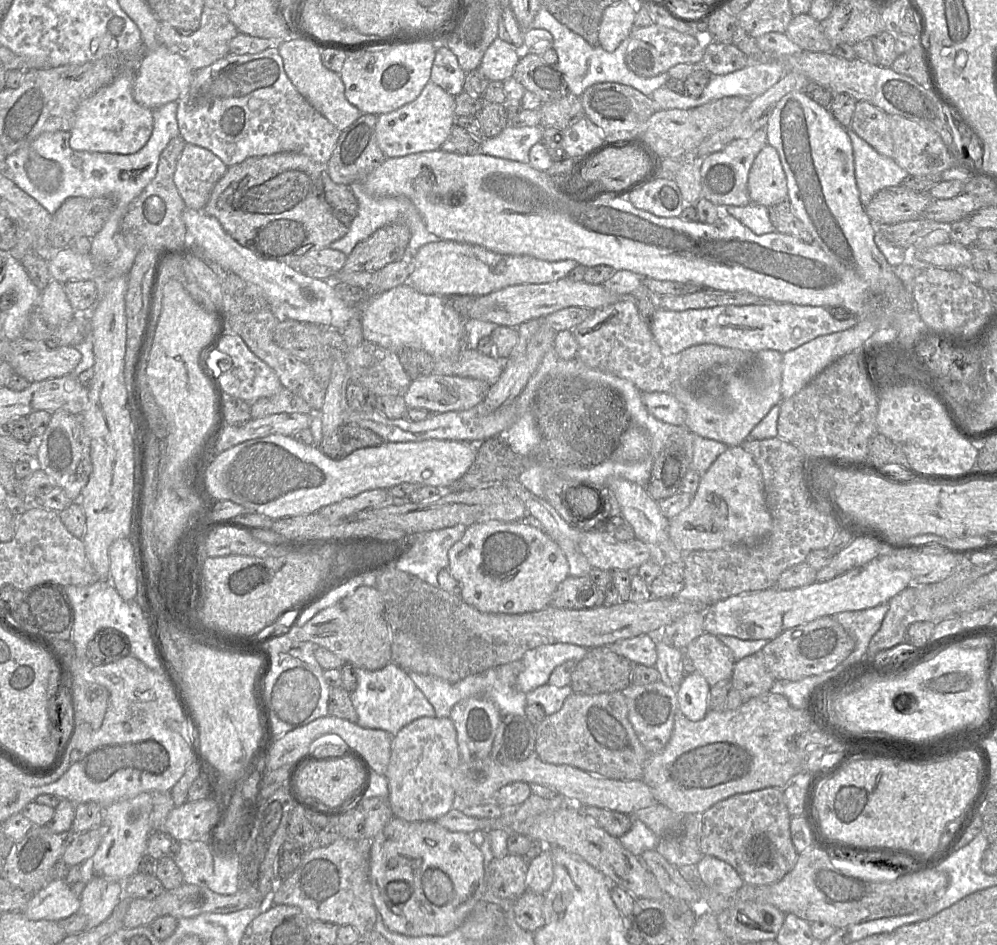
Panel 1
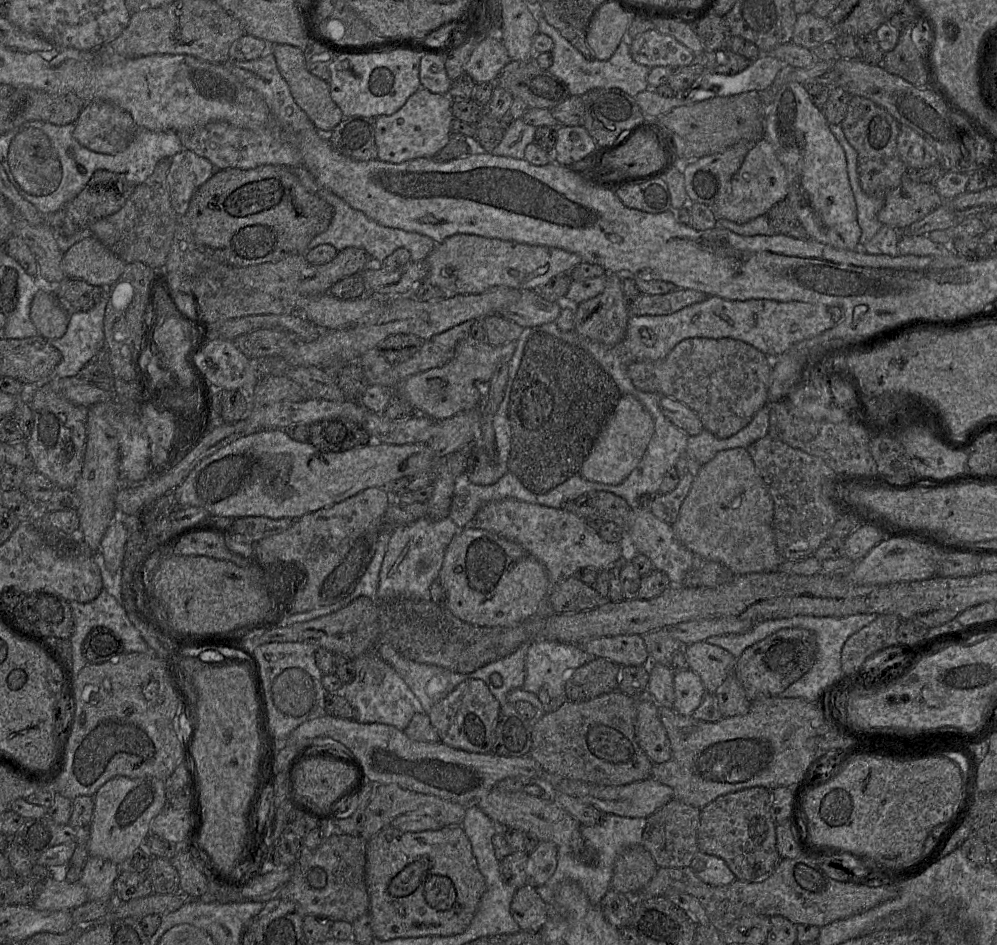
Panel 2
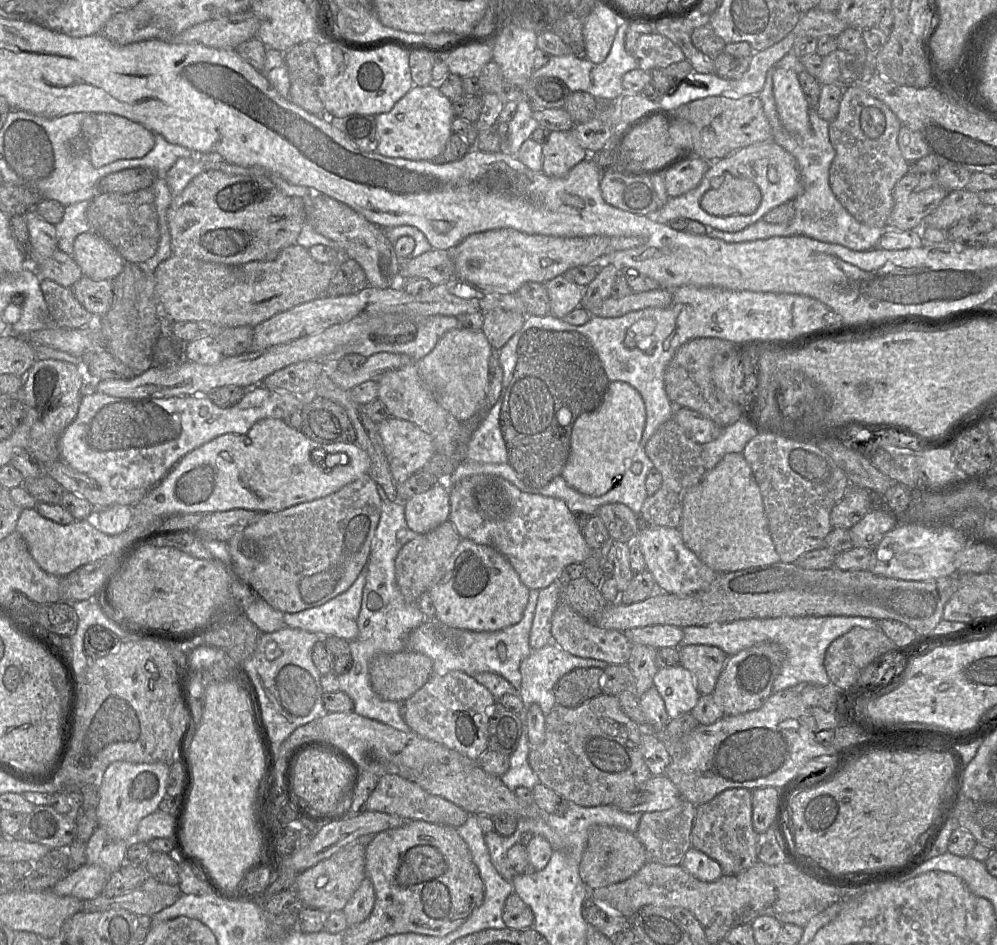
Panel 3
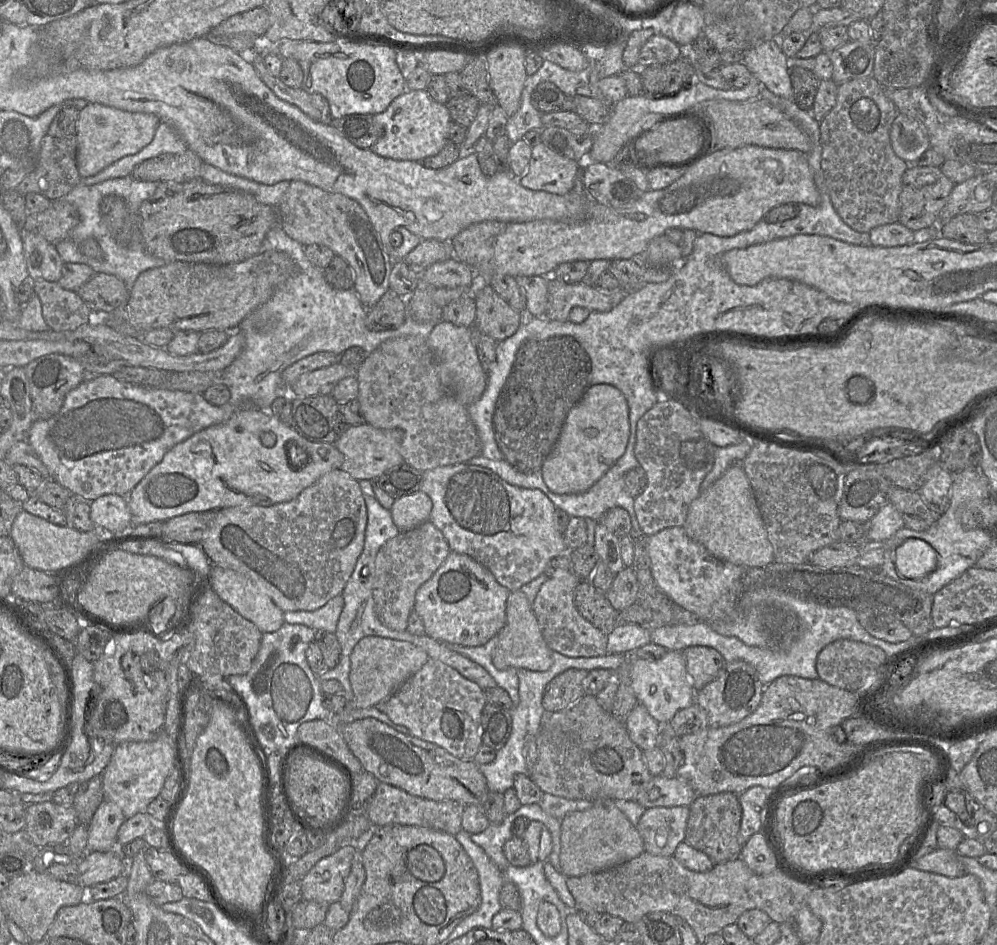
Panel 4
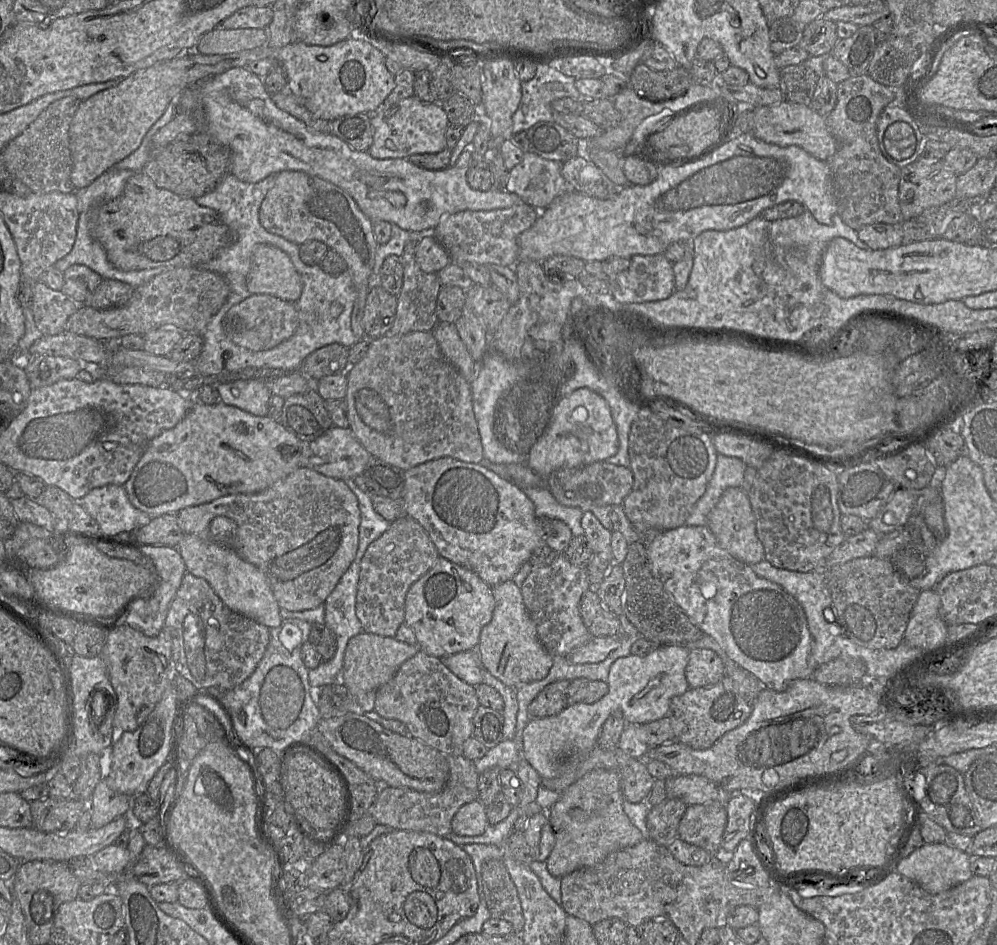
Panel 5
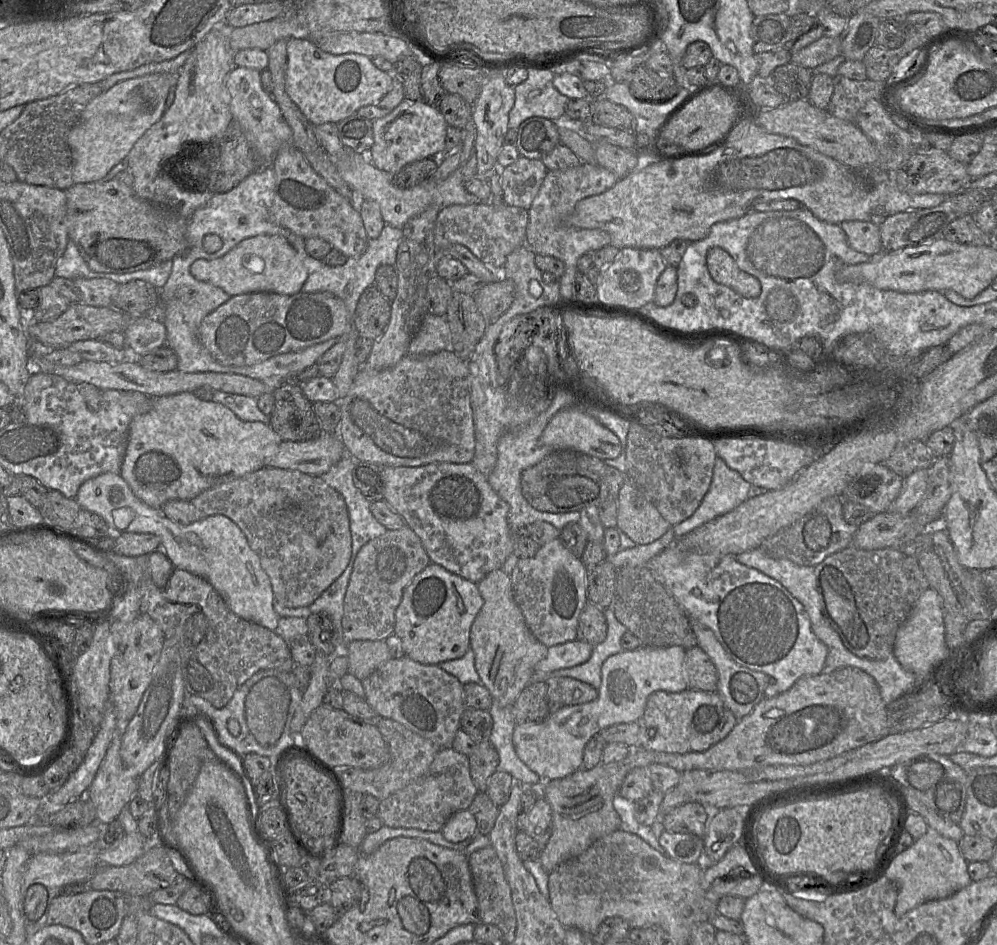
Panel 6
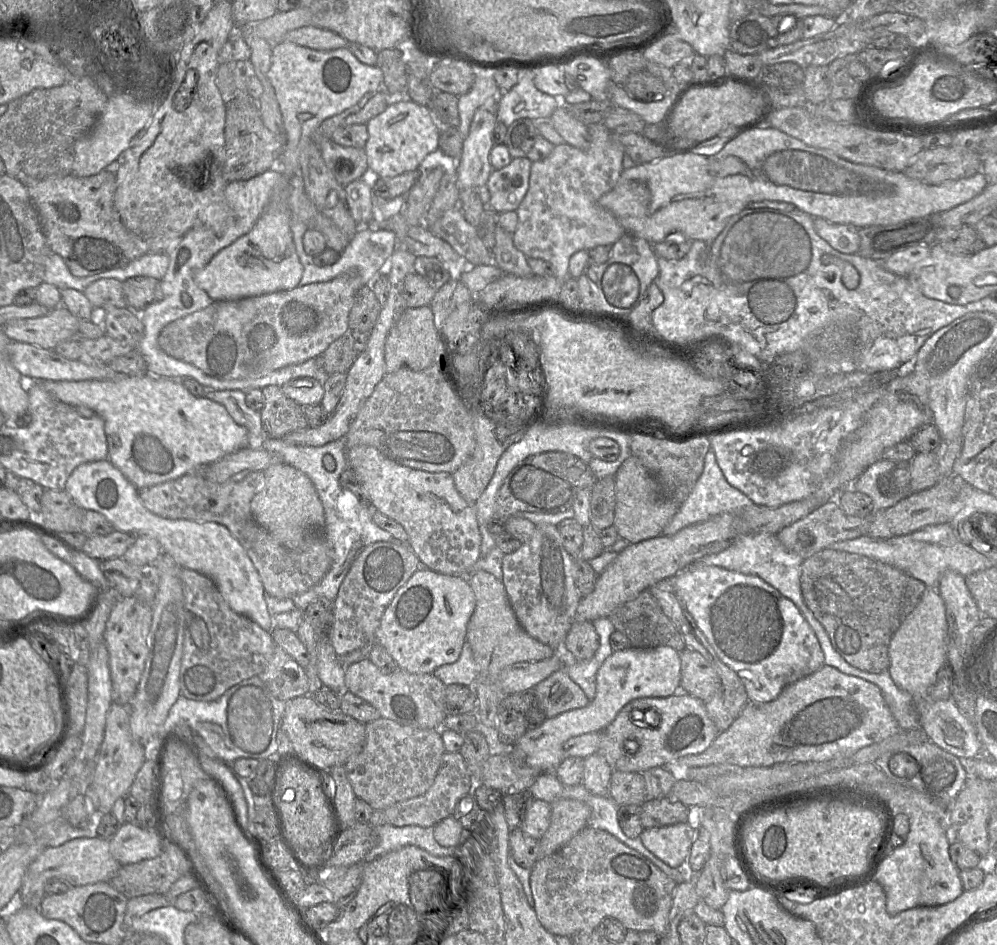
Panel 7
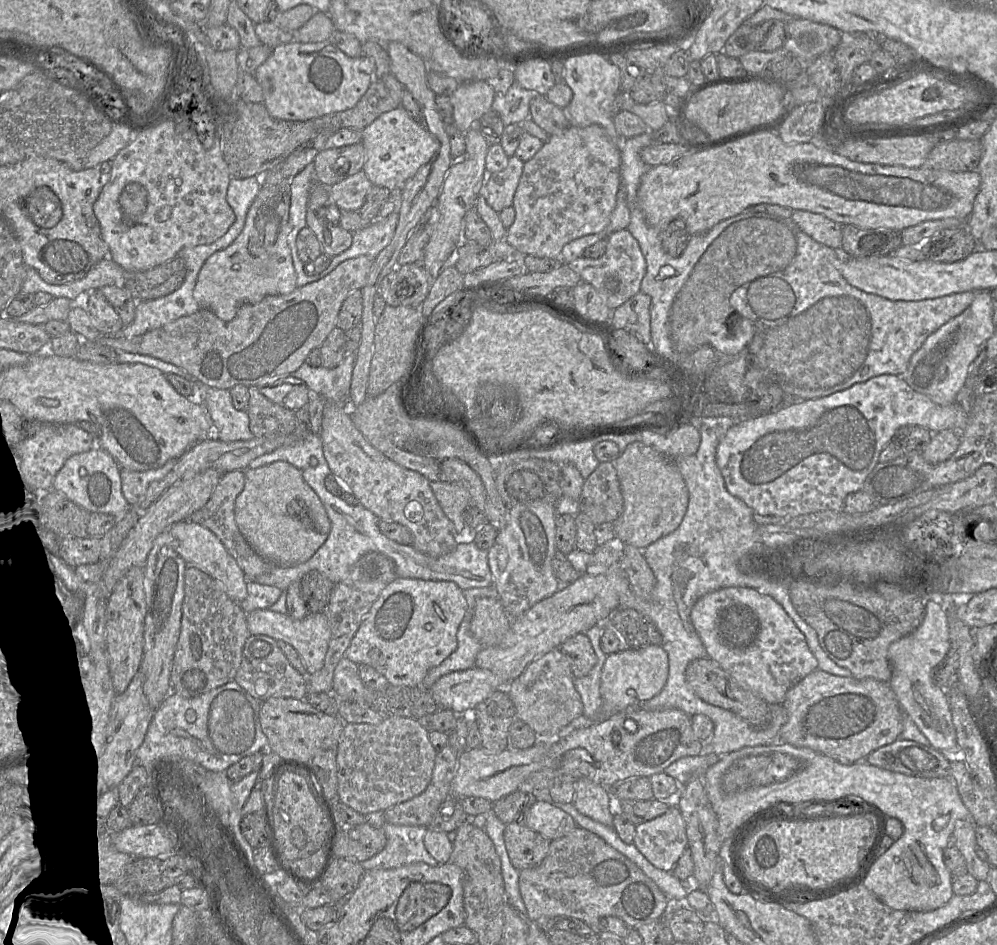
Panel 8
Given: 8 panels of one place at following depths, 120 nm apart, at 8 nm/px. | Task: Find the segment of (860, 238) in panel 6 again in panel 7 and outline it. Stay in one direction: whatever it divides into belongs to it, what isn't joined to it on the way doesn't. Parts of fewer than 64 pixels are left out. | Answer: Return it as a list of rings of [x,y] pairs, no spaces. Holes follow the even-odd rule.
[[[814,218],[816,233],[831,247],[844,254],[856,254],[860,246],[859,228],[852,224],[838,224]]]

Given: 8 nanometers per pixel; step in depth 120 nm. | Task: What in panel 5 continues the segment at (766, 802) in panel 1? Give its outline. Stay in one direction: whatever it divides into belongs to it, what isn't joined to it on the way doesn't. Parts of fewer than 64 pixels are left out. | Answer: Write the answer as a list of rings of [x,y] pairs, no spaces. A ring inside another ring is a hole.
[[[708,802],[687,805],[678,826],[678,837],[715,855],[720,847],[727,824],[727,804]]]

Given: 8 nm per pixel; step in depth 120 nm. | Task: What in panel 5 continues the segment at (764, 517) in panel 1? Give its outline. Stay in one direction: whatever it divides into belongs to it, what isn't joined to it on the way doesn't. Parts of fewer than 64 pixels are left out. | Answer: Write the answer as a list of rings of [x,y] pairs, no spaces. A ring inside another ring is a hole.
[[[742,487],[728,488],[710,512],[707,527],[718,545],[731,556],[748,565],[765,559],[764,547],[756,532],[756,520],[746,491]]]

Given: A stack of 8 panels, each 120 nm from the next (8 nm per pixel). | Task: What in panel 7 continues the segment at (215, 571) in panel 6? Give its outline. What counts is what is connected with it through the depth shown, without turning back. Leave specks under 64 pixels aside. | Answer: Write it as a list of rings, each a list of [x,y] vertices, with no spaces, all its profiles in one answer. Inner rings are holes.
[[[109,459],[76,467],[66,481],[65,491],[83,509],[104,515],[116,530],[155,538],[163,552],[169,554],[179,567],[210,577],[233,611],[251,619],[266,631],[278,629],[274,628],[274,619],[265,601],[266,591],[255,566],[225,526],[216,522],[165,519],[152,513],[143,505],[138,489]]]

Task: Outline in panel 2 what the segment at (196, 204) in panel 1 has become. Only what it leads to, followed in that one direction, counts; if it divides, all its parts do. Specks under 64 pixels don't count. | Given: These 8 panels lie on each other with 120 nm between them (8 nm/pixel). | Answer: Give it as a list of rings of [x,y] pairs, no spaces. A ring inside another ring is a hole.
[[[184,149],[171,158],[167,172],[170,203],[178,216],[184,216],[195,191],[216,171],[207,159]]]

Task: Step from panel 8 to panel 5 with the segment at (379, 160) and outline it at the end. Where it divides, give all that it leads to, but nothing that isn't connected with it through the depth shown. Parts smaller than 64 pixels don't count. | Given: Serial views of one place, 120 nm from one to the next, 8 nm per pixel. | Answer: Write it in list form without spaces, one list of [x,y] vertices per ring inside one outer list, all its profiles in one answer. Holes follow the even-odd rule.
[[[413,95],[390,106],[386,110],[376,110],[371,116],[373,128],[373,144],[368,152],[376,159],[408,159],[416,154],[438,153],[447,148],[446,130],[449,126],[447,113],[438,102],[424,102]]]

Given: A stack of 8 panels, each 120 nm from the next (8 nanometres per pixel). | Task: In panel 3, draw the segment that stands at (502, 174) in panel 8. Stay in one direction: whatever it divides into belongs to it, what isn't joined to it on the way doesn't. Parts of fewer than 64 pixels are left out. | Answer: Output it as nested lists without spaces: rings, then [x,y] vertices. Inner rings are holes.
[[[572,130],[551,131],[548,140],[542,145],[541,171],[549,177],[560,178],[589,155]]]

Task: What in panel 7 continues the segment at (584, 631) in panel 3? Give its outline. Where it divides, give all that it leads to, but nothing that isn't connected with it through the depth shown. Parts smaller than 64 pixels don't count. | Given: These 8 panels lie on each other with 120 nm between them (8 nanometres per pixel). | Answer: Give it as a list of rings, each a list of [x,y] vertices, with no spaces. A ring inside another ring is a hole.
[[[538,524],[531,539],[502,560],[502,582],[516,618],[532,638],[561,651],[575,622],[582,595],[576,585],[575,560],[565,550],[556,526]]]

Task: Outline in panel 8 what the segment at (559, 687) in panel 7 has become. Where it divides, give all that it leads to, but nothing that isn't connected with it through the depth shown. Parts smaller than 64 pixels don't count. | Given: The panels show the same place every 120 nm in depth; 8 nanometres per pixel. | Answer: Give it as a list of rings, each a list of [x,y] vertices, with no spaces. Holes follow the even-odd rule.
[[[555,648],[532,661],[516,679],[503,688],[506,689],[515,705],[516,719],[527,723],[539,737],[555,737],[561,729],[583,714],[583,703],[576,690],[574,679],[567,656],[560,648]]]

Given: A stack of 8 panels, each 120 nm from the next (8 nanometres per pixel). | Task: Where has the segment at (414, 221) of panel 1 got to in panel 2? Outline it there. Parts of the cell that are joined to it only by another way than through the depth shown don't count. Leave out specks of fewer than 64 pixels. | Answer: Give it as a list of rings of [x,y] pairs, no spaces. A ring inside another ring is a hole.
[[[319,187],[316,193],[332,207],[333,216],[328,228],[324,232],[316,235],[309,242],[308,250],[321,244],[330,244],[334,246],[337,251],[348,247],[357,247],[364,249],[373,259],[381,262],[400,247],[409,250],[411,261],[426,259],[428,254],[436,247],[436,242],[429,236],[384,226],[375,222],[368,218],[363,212],[349,206],[343,199],[328,189]]]

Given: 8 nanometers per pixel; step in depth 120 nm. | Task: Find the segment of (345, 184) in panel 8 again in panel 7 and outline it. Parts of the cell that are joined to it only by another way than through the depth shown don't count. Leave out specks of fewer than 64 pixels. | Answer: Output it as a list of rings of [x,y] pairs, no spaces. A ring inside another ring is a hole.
[[[368,176],[355,180],[345,186],[348,208],[358,230],[376,218],[375,203],[372,198],[372,191],[368,182]]]

